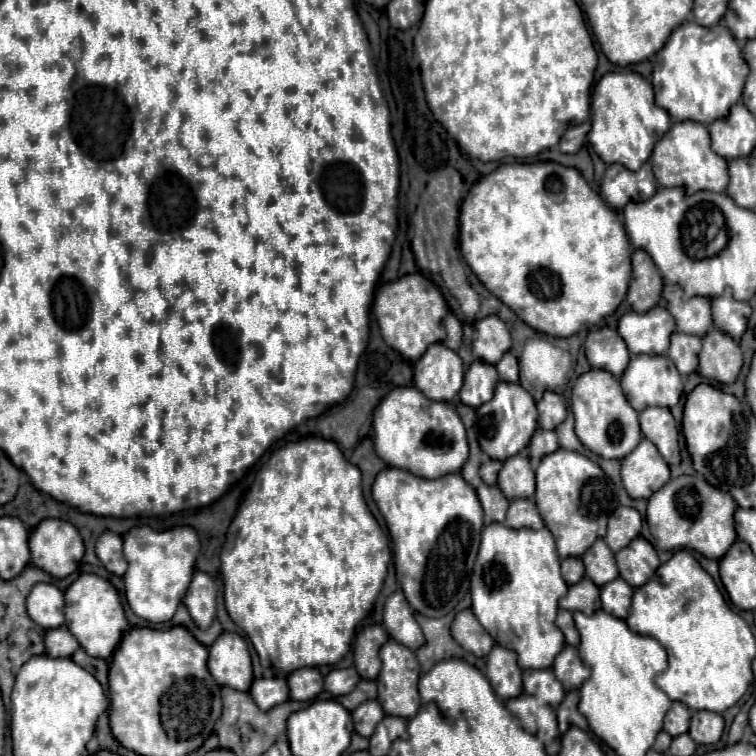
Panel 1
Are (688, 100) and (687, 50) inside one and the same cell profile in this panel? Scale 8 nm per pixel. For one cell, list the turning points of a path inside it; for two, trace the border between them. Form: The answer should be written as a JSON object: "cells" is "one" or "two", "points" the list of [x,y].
{"cells":"one","points":[[684,75]]}

